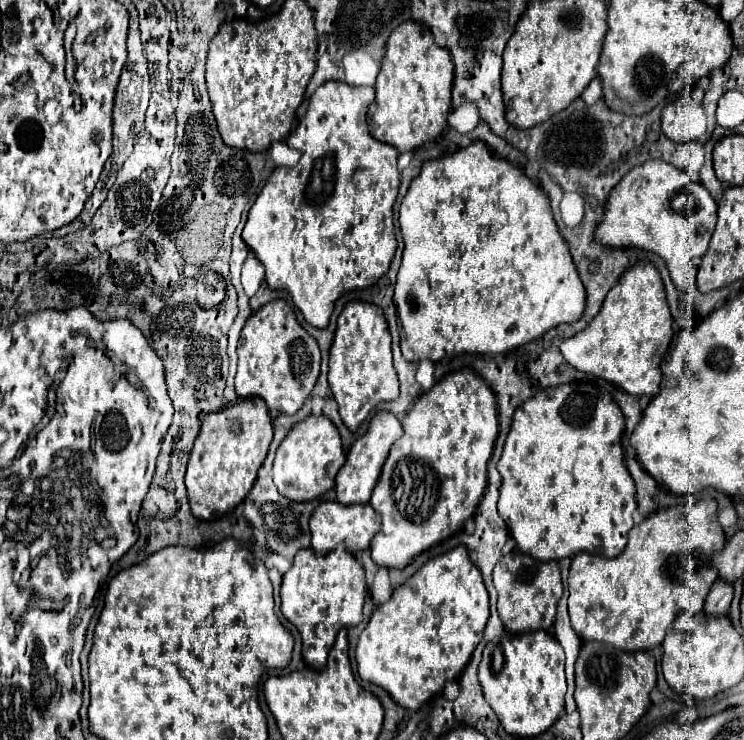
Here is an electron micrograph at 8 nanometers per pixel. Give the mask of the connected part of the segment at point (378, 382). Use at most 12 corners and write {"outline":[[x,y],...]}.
{"outline":[[384,312],[338,316],[328,384],[354,432],[398,396]]}

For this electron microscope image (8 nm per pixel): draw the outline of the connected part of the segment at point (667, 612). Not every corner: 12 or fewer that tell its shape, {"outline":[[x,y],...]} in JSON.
{"outline":[[716,500],[666,508],[618,558],[576,554],[582,640],[658,646],[702,612],[726,544]]}

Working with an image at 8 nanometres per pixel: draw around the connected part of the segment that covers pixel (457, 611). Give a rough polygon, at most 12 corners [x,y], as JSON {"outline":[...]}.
{"outline":[[466,546],[374,610],[362,680],[418,710],[482,640],[488,592]]}

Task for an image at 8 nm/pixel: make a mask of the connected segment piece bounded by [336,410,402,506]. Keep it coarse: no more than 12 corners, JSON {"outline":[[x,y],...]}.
{"outline":[[376,412],[336,476],[340,504],[366,504],[390,446],[402,436]]}

